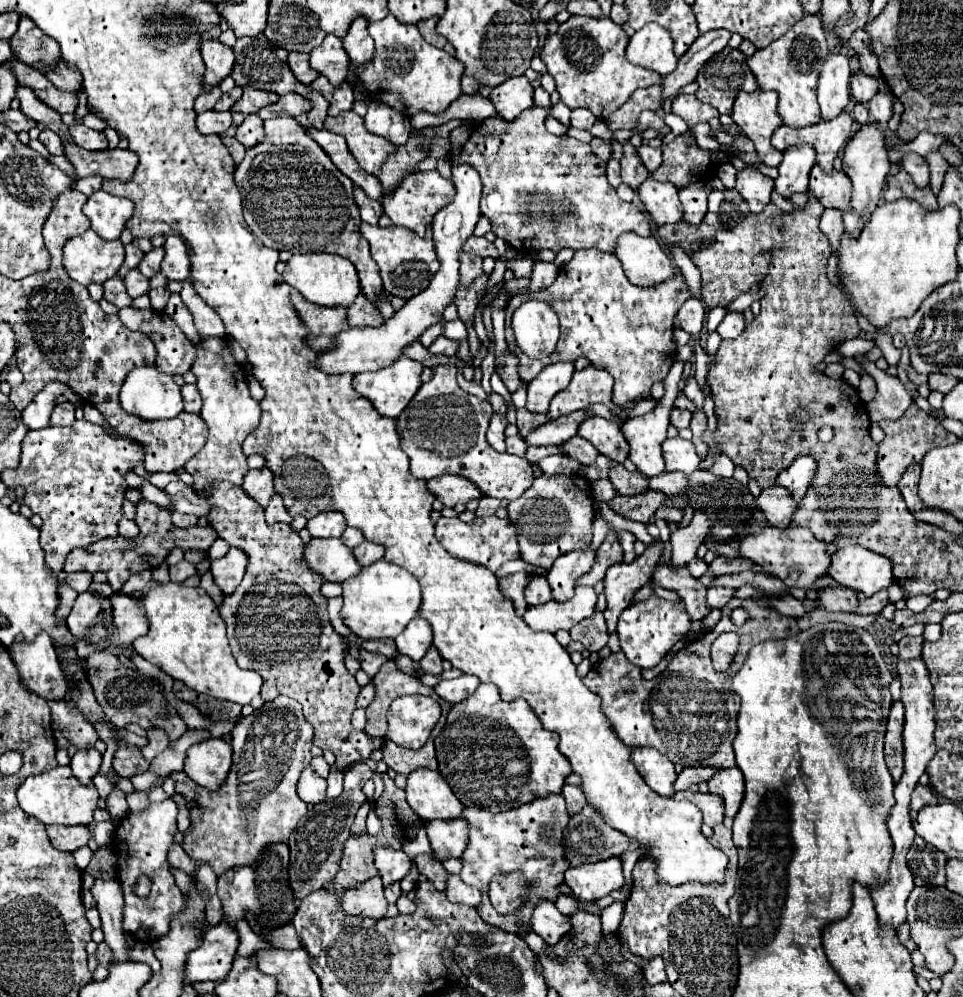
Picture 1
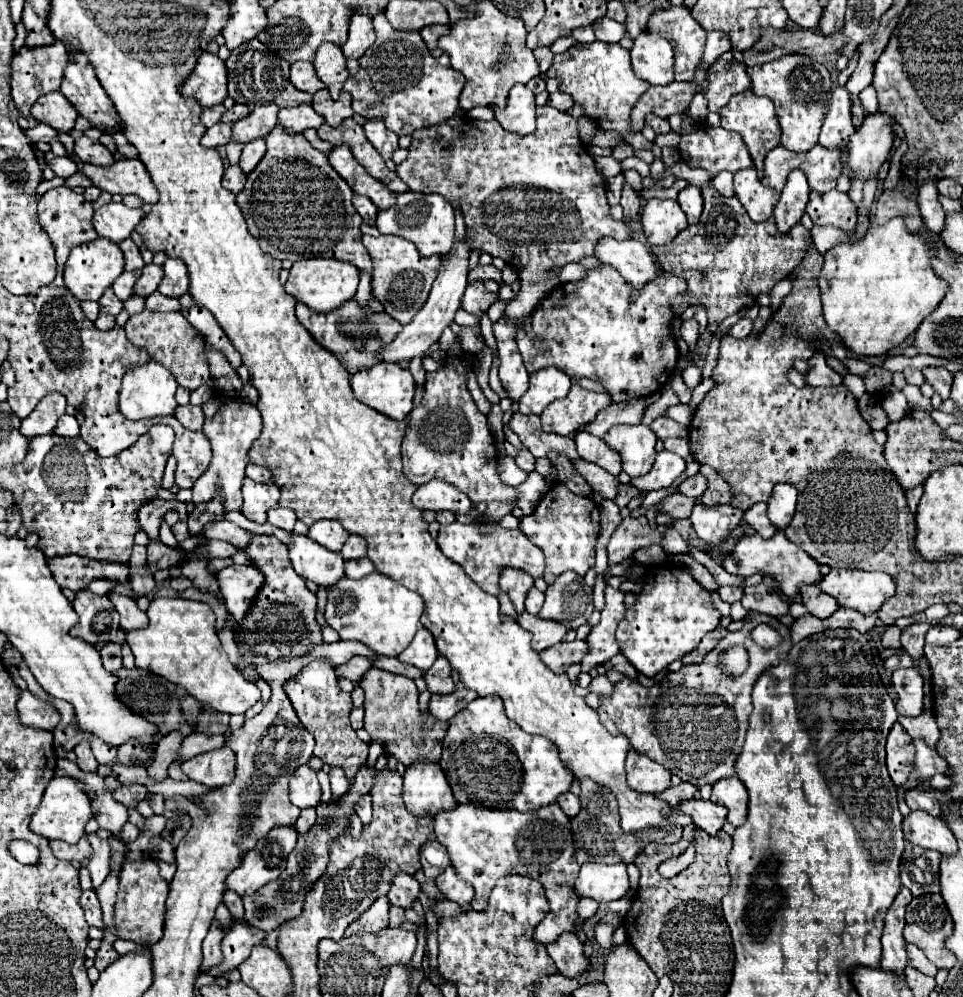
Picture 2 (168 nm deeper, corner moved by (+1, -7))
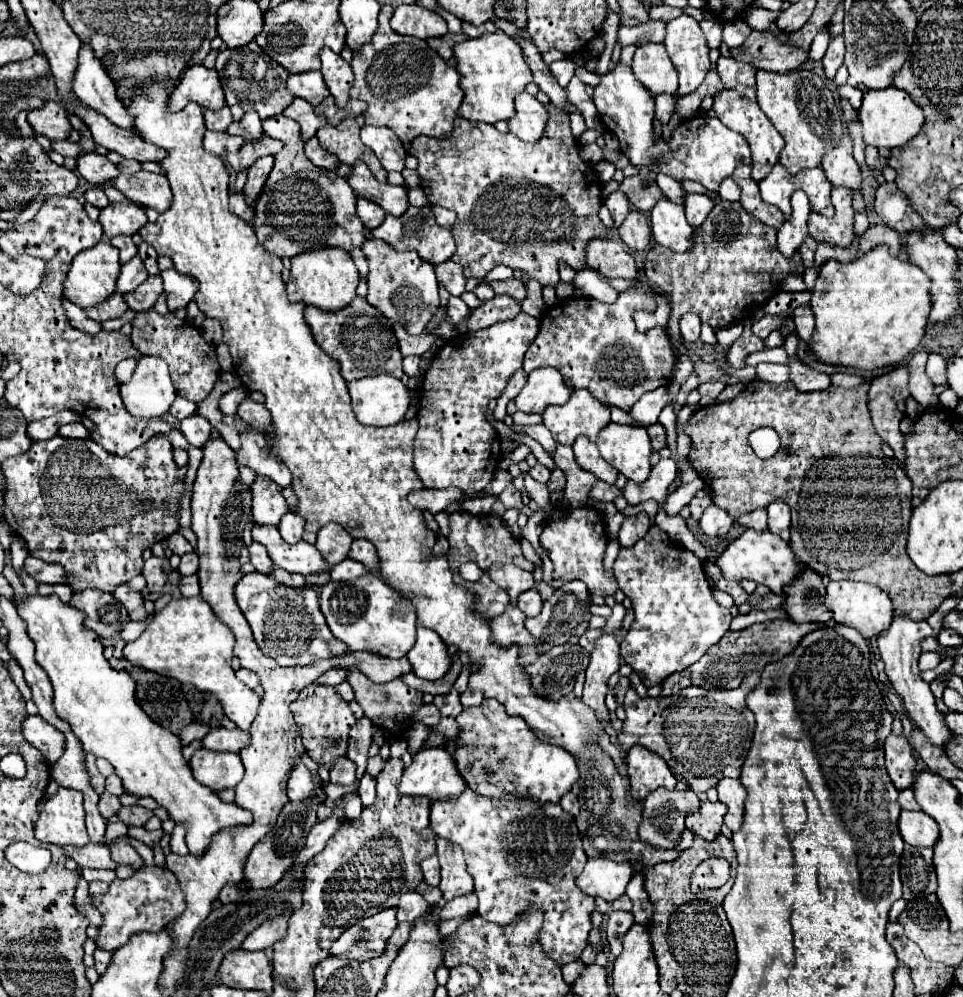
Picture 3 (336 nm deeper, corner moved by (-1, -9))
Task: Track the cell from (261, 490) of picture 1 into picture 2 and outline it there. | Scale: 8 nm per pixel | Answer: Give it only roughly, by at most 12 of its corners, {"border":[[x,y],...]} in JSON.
{"border":[[244,478],[242,514],[266,522],[276,508],[280,488]]}

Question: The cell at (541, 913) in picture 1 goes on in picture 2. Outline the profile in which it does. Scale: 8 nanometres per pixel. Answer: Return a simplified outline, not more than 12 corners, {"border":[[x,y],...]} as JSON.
{"border":[[574,934],[546,948],[558,972],[578,978],[590,966]]}

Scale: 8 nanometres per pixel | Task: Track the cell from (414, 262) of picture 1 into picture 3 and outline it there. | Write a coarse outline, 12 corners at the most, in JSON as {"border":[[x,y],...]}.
{"border":[[376,238],[366,300],[408,334],[440,306],[434,266]]}

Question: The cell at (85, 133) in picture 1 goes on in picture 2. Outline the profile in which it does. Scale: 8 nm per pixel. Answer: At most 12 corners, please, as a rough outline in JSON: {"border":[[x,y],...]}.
{"border":[[76,140],[80,162],[110,166],[114,156],[100,142]]}

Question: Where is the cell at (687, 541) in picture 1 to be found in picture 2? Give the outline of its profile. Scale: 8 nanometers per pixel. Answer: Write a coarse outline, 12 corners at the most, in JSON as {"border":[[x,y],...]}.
{"border":[[732,506],[692,510],[690,522],[700,540],[717,546],[742,520]]}

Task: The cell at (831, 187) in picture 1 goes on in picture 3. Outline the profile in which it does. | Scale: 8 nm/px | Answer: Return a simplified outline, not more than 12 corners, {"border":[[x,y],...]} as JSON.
{"border":[[848,188],[832,190],[834,216],[810,212],[810,236],[848,246],[854,208]]}

